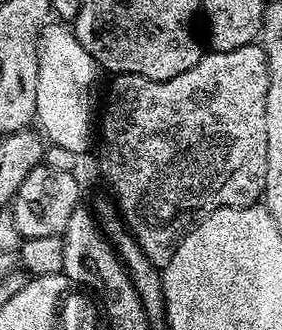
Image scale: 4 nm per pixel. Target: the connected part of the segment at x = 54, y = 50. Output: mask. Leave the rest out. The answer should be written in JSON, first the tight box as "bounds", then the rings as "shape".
{"bounds":[36,23,98,155],"shape":[[[49,23],[44,26],[36,54],[38,55],[36,121],[41,125],[39,128],[43,136],[58,147],[67,147],[69,151],[81,155],[87,154],[88,144],[94,141],[94,118],[98,113],[96,60],[90,55],[90,51],[86,51],[86,47],[82,47],[82,43],[78,43],[75,32],[64,23]]]}

